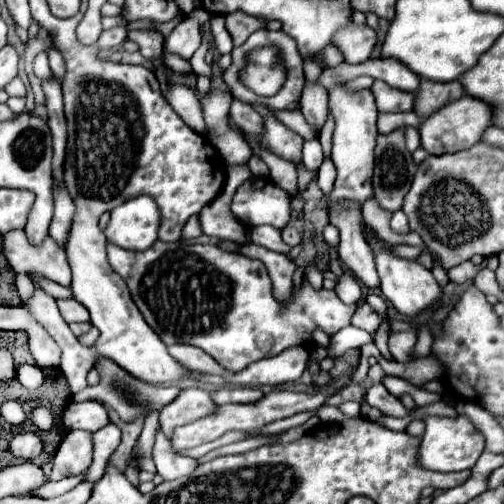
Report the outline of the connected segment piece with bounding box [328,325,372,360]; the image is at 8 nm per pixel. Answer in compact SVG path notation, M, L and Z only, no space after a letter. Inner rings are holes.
M349 325L330 338L328 356L335 360L347 349L360 348L362 345L371 343L371 340L368 332Z

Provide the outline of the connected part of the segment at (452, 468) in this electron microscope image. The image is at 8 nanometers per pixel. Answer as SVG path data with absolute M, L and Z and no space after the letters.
M427 416L425 418L425 434L417 450L417 466L425 470L435 472L457 472L473 468L477 458L481 456L485 446L483 434L479 434L469 418L457 416L457 418L439 418L439 416Z

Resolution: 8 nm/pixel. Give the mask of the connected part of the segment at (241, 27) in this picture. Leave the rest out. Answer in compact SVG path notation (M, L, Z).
M233 12L227 16L227 32L233 38L235 46L241 46L255 30L263 30L265 22L253 16L247 16L243 12Z

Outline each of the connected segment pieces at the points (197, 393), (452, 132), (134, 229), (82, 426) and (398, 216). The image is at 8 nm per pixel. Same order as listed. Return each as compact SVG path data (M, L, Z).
M201 388L181 390L177 400L173 400L167 408L161 410L161 418L159 418L161 430L171 440L173 430L177 426L189 424L191 420L199 420L201 416L209 416L213 408L217 408L217 404L213 404L207 390L201 390Z
M463 96L455 102L445 104L437 112L433 112L429 118L425 118L419 124L419 136L421 136L421 148L427 150L427 154L441 156L441 154L453 154L465 148L471 148L479 142L483 130L491 124L491 106L487 106L481 100L475 100L471 96Z
M137 196L117 206L103 230L109 244L125 250L147 250L157 240L159 208L151 196Z
M71 402L63 414L63 422L69 430L87 430L97 432L109 424L107 408L101 402Z
M398 210L391 216L391 230L397 234L409 234L409 224L407 216L402 210Z

